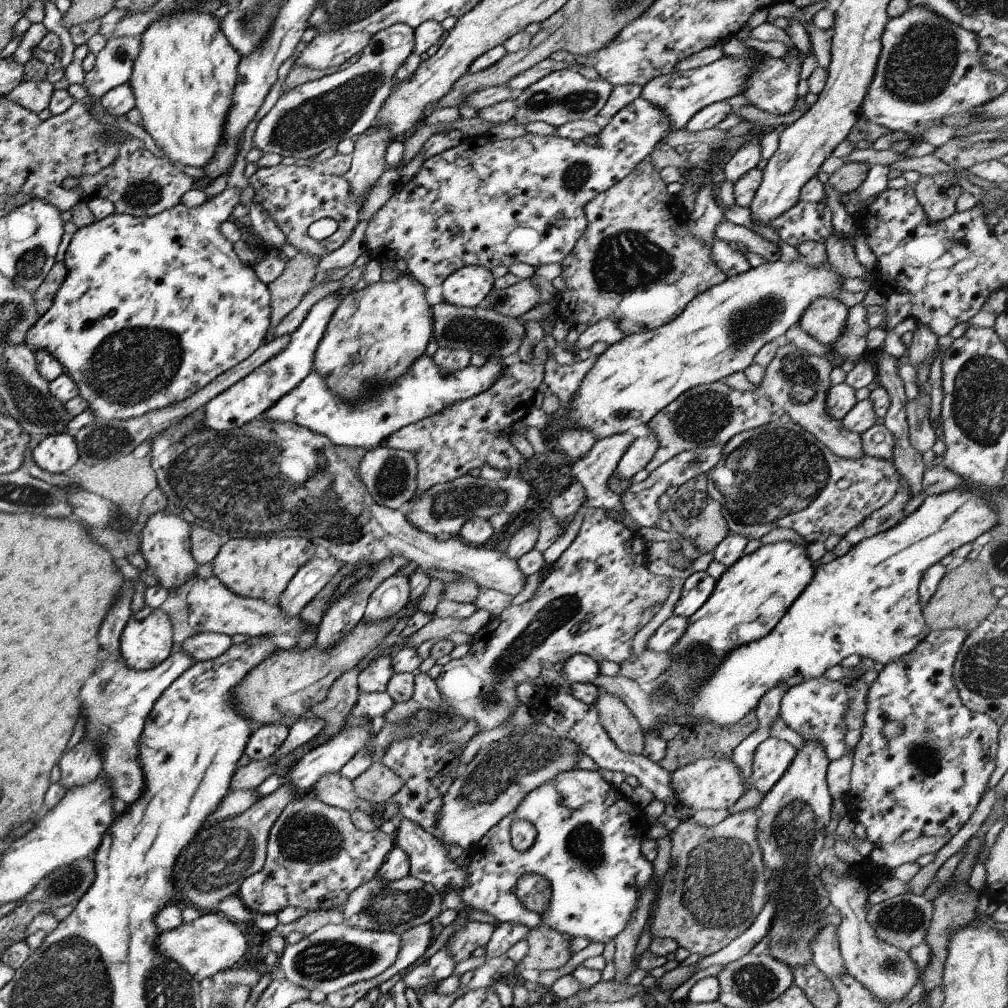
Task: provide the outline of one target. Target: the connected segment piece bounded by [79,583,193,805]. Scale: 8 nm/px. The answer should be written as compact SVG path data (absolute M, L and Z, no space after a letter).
M124 583L118 592L117 600L111 603L109 612L105 614L99 632L99 664L93 668L89 678L79 690L79 714L83 716L84 736L81 740L92 743L101 759L101 770L98 776L106 781L116 798L121 798L126 805L130 805L144 787L142 770L138 763L138 740L143 730L145 717L153 706L155 699L167 688L181 672L193 663L190 656L179 650L170 654L150 669L135 670L129 668L119 652L118 638L130 615L131 584Z

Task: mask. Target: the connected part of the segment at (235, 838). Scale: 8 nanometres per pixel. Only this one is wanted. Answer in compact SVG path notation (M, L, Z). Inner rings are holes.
M280 782L280 785L270 794L258 798L247 810L237 816L220 820L211 824L199 827L195 836L188 842L188 845L179 852L174 864L175 885L179 896L185 896L192 906L205 913L215 912L216 906L228 896L235 895L240 882L249 875L256 873L264 863L266 857L266 840L269 829L282 808L294 799L295 789Z

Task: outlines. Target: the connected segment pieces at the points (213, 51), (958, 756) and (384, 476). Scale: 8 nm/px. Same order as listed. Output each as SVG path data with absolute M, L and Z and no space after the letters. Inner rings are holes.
M179 11L161 15L147 25L139 40L127 83L134 96L134 107L142 118L141 126L171 162L203 168L220 143L240 58L221 32L220 19L211 13Z
M941 629L940 631L928 632L926 638L920 640L909 653L902 654L899 658L884 664L882 670L878 672L877 677L868 684L865 695L866 709L863 713L860 738L852 748L849 788L845 796L842 797L842 800L846 807L846 816L854 823L859 822L865 830L866 839L877 847L889 843L911 843L912 840L921 837L942 837L947 835L951 838L967 822L967 819L971 816L973 810L975 810L975 806L977 806L984 793L983 790L985 790L987 779L995 768L995 757L998 747L998 726L987 715L982 715L965 708L965 705L961 704L958 692L953 684L951 669L954 656L957 654L958 648L965 637L965 632L958 629ZM891 720L896 720L903 724L903 732L901 732L900 736L888 740L883 738L879 731L885 722Z
M383 444L370 448L362 456L357 474L374 503L391 510L403 509L416 491L416 462L409 451L392 449Z

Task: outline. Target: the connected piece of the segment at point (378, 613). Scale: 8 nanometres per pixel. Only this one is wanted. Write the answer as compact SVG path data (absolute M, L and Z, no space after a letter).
M395 573L388 576L368 596L363 620L390 619L402 606L408 604L408 578Z

